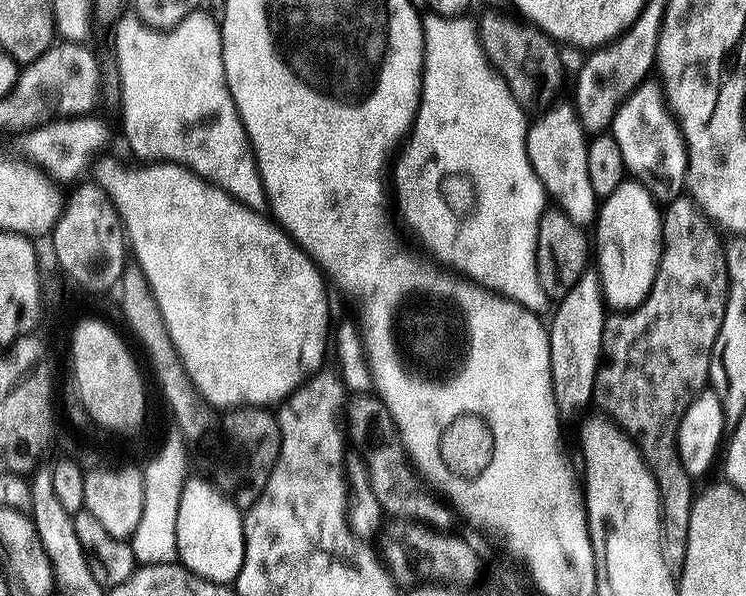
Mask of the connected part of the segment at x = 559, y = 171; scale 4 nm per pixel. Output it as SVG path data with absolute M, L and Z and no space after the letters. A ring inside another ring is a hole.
M556 102L547 110L541 111L536 121L531 121L528 129L528 157L536 177L542 182L545 193L552 196L557 207L563 209L565 214L576 224L581 226L595 225L598 215L598 197L594 194L594 186L590 186L590 174L586 170L586 154L588 153L589 137L586 135L576 109L571 103L560 104Z

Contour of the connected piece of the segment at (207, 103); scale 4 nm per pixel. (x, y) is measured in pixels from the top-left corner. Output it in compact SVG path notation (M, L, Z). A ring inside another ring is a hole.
M204 10L191 12L188 17L177 24L176 27L167 30L157 30L149 28L139 16L135 14L124 14L115 21L116 27L116 64L120 67L120 100L124 103L124 136L128 139L128 144L132 147L132 152L136 156L141 156L144 162L167 162L179 164L181 168L194 172L210 184L215 184L217 188L233 196L240 204L253 208L255 212L261 214L269 211L268 196L264 192L264 183L260 177L260 171L256 165L256 154L252 151L252 143L248 141L248 132L240 121L240 111L236 109L234 98L228 89L226 74L224 73L224 47L220 41L221 25L216 24L204 13Z

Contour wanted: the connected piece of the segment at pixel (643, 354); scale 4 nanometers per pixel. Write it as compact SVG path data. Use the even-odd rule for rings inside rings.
M681 194L667 201L662 212L660 265L650 294L636 308L613 311L605 319L602 359L596 372L595 403L600 403L616 419L613 421L636 443L636 448L648 463L660 491L661 537L676 546L688 541L694 499L694 477L682 466L676 445L680 419L708 384L714 338L718 338L728 301L728 263L719 234L713 221L701 212L695 200Z

